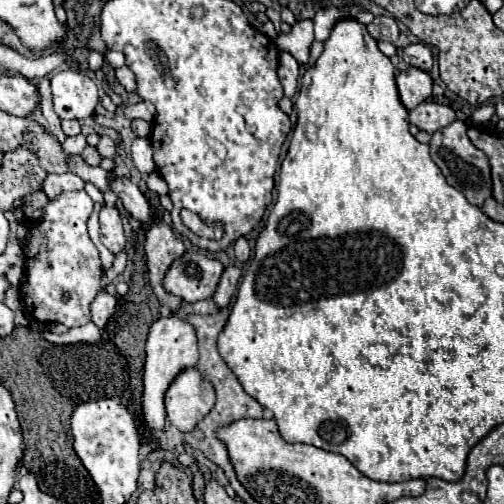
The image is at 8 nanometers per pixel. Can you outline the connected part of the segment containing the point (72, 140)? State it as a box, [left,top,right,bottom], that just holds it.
[63,133,87,155]

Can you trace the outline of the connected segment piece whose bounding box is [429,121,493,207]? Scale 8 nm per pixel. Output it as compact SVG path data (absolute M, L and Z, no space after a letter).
M453 121L449 127L443 127L443 129L435 131L431 141L429 141L429 147L431 147L431 159L441 169L443 177L447 179L447 183L451 187L459 189L467 197L469 203L481 207L483 201L493 195L489 159L487 159L487 155L481 149L477 149L469 141L469 137L467 137L467 123L465 121Z

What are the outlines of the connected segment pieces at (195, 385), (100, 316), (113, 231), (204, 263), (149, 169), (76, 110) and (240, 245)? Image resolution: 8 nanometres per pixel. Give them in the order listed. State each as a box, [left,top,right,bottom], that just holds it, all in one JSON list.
[[165,367,215,433],[91,291,117,329],[99,205,125,253],[163,251,223,303],[131,139,155,173],[51,69,99,119],[235,237,249,263]]

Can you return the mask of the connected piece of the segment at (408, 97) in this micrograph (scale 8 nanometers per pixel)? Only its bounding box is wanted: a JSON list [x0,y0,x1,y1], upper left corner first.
[397,67,433,111]

